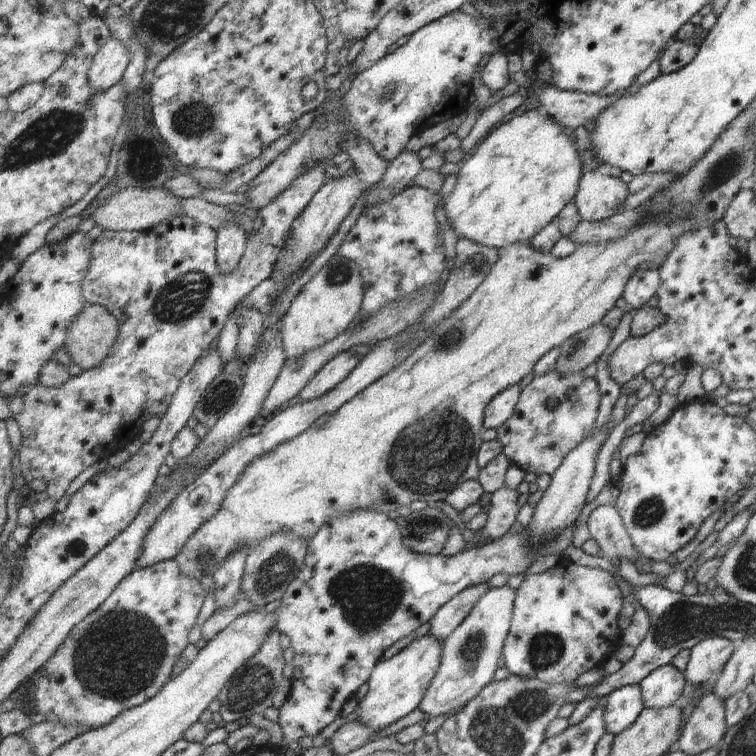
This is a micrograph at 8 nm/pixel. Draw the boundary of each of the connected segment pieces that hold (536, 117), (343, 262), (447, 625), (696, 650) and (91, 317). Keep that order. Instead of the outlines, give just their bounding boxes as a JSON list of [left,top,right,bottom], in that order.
[[444,110,581,248],[283,253,366,360],[429,582,487,641],[682,637,734,686],[65,305,119,371]]

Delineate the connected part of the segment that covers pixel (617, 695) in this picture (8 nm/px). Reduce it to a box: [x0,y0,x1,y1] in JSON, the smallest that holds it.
[603,684,643,736]

